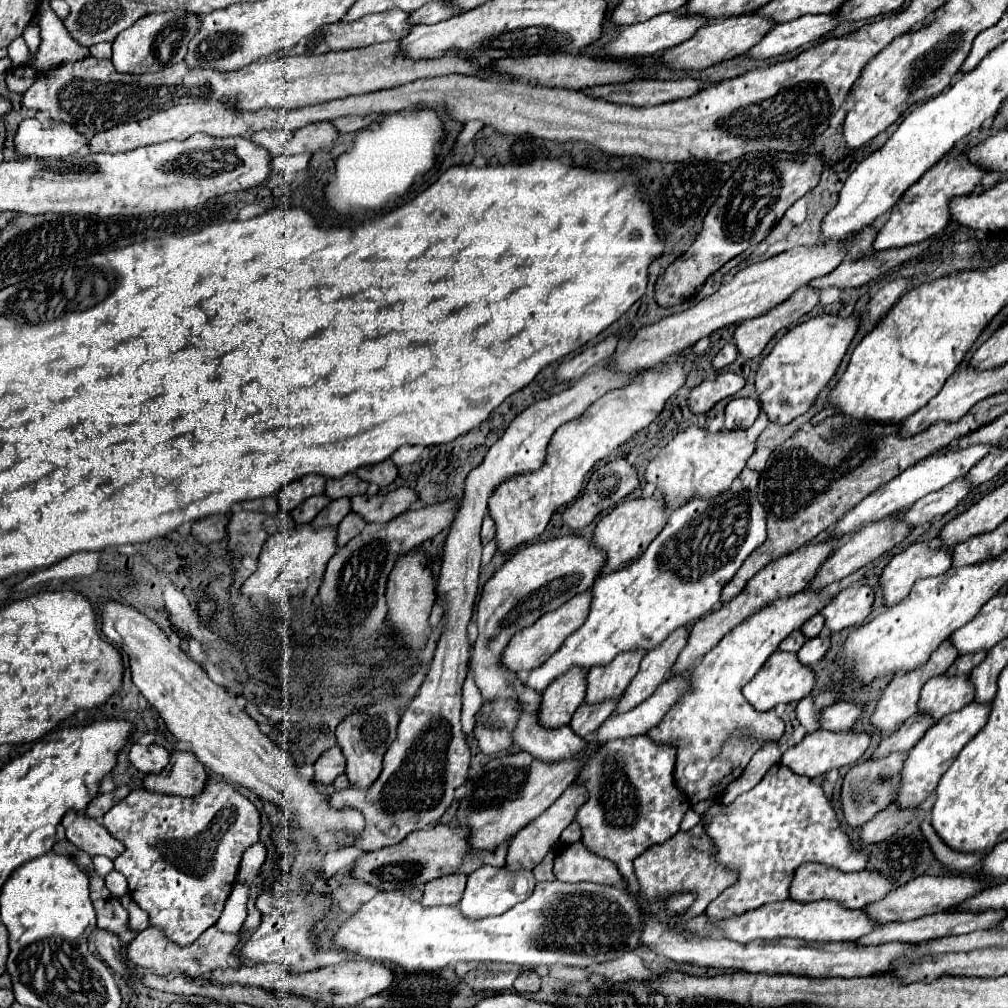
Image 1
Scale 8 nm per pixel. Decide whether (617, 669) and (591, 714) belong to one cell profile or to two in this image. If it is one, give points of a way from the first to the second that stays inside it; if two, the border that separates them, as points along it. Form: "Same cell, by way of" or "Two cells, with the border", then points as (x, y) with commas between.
Two cells, with the border (585, 702), (587, 702), (588, 704), (593, 704), (596, 702), (603, 702), (605, 699), (608, 698), (622, 696)

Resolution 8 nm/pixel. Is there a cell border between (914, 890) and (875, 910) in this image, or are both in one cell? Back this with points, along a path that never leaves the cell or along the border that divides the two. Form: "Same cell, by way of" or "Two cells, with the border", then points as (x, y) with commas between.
Same cell, by way of (894, 900)

